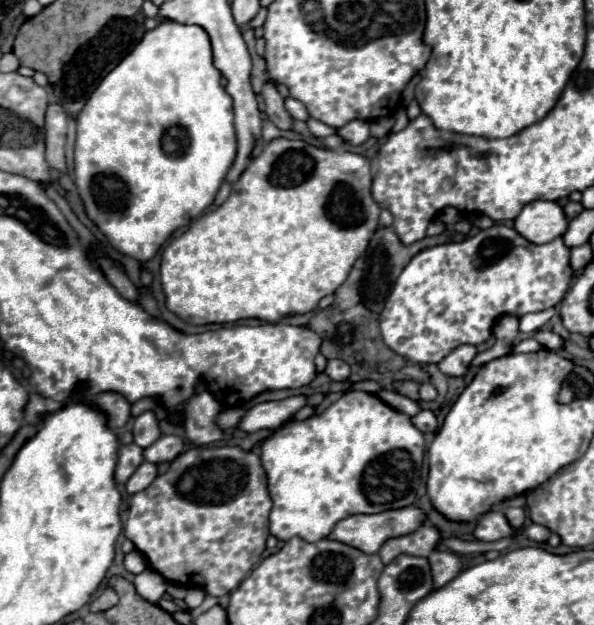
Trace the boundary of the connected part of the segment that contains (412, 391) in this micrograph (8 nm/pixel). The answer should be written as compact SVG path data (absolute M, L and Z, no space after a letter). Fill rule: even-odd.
M396 381L394 383L394 389L404 395L404 397L410 397L410 399L418 399L418 389L420 389L420 383L416 381Z

